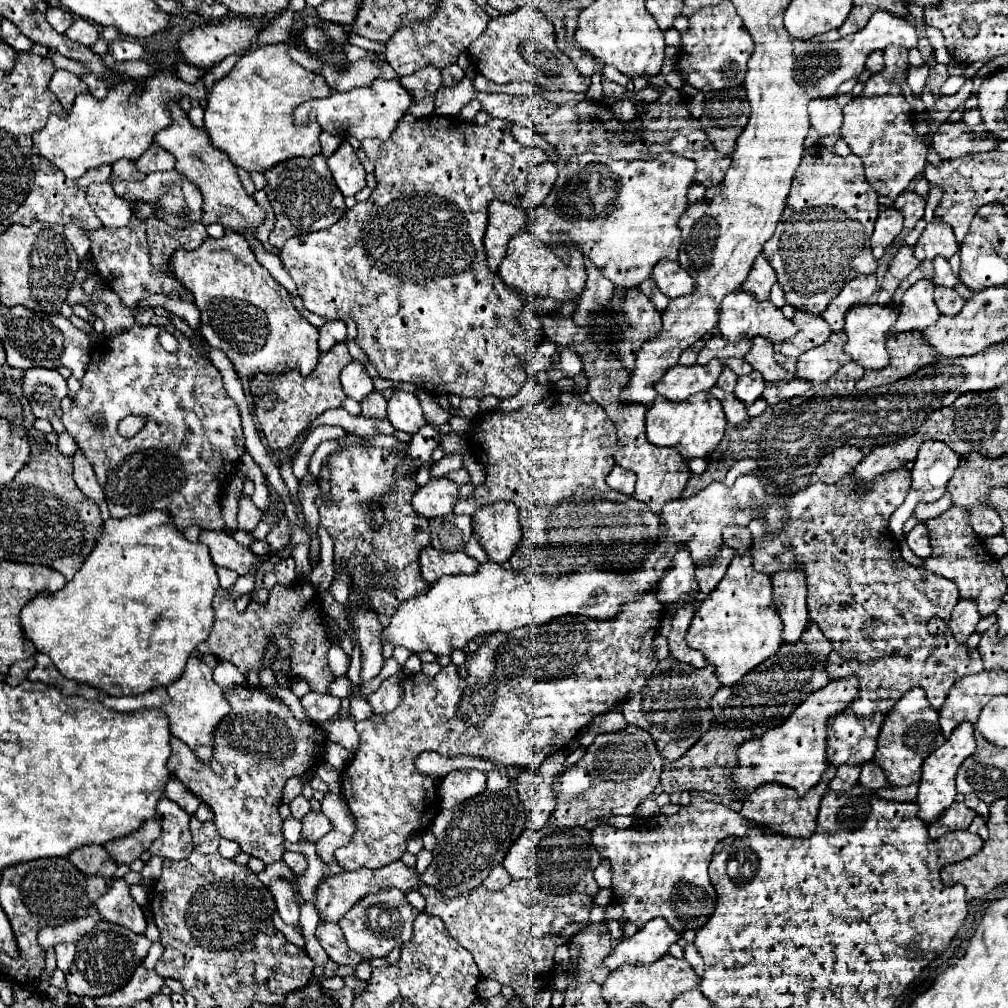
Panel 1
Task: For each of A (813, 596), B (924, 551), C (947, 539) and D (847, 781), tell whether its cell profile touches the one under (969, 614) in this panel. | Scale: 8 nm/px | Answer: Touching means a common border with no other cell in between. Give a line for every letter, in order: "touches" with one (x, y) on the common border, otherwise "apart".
A: touches (952, 609)
B: apart
C: touches (975, 604)
D: apart

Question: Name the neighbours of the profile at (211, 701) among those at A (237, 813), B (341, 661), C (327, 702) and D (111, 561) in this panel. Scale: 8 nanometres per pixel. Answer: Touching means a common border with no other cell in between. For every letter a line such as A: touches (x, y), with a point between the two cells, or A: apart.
A: touches (226, 715)
B: apart
C: apart
D: touches (153, 686)

